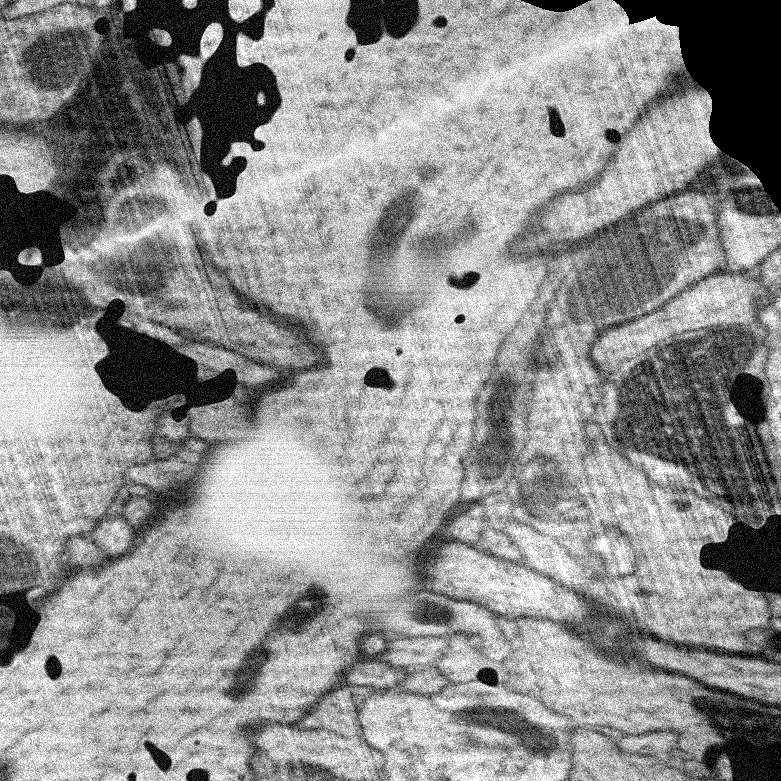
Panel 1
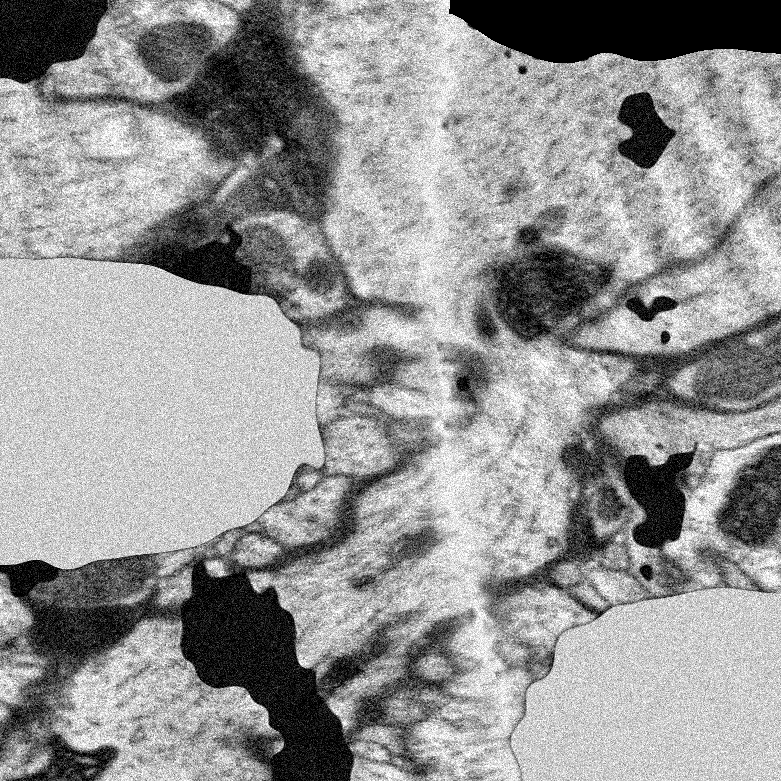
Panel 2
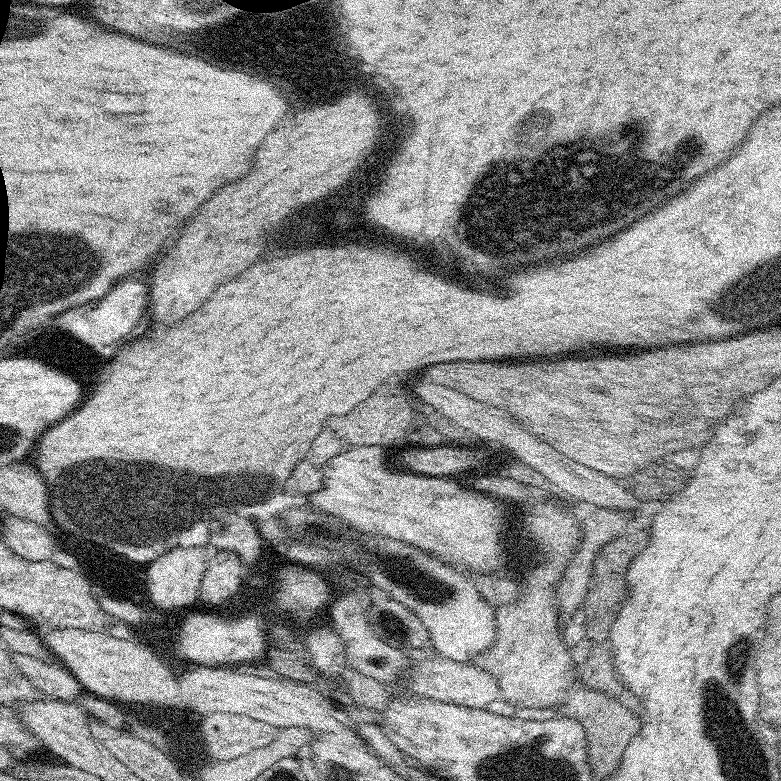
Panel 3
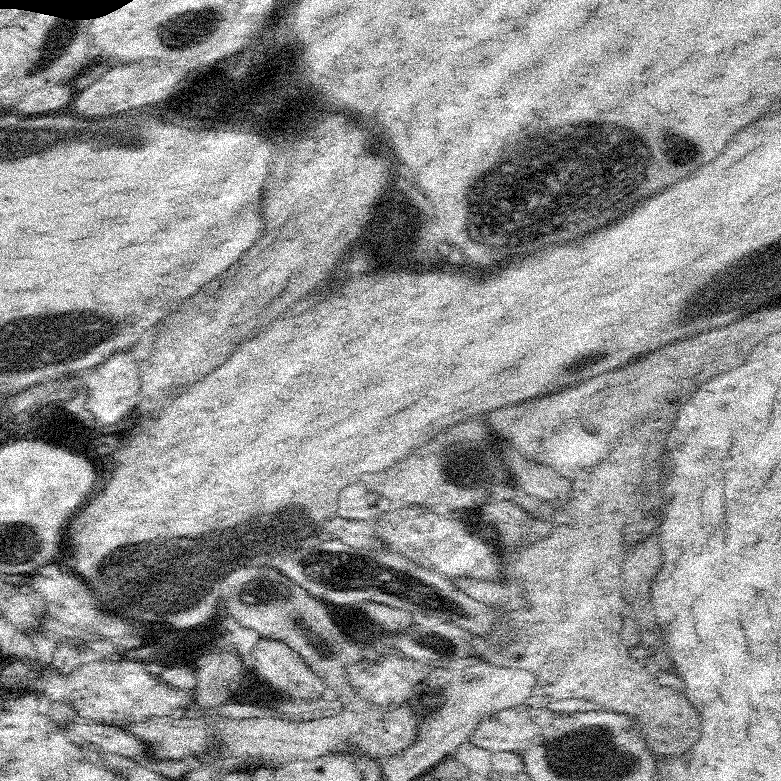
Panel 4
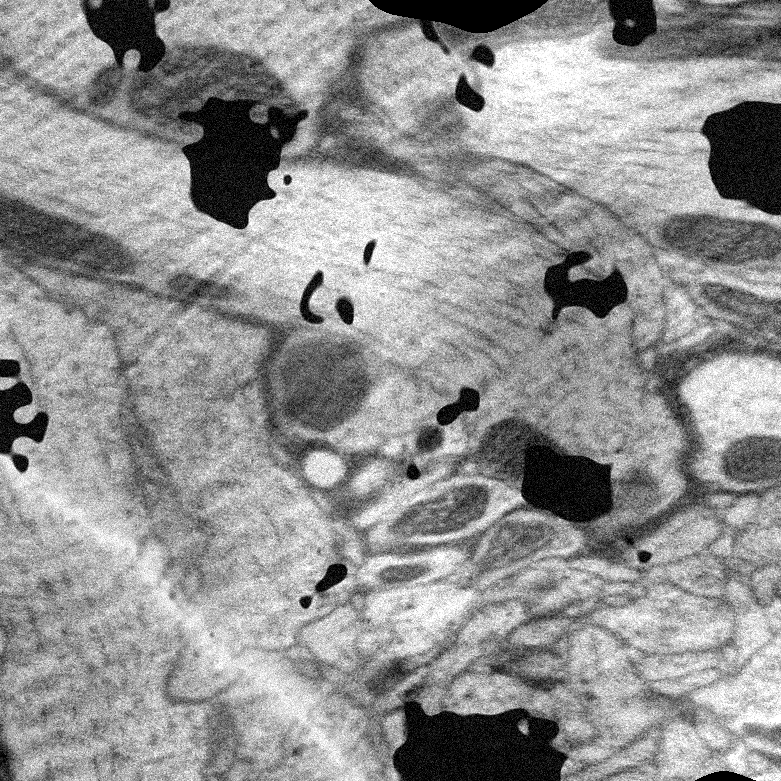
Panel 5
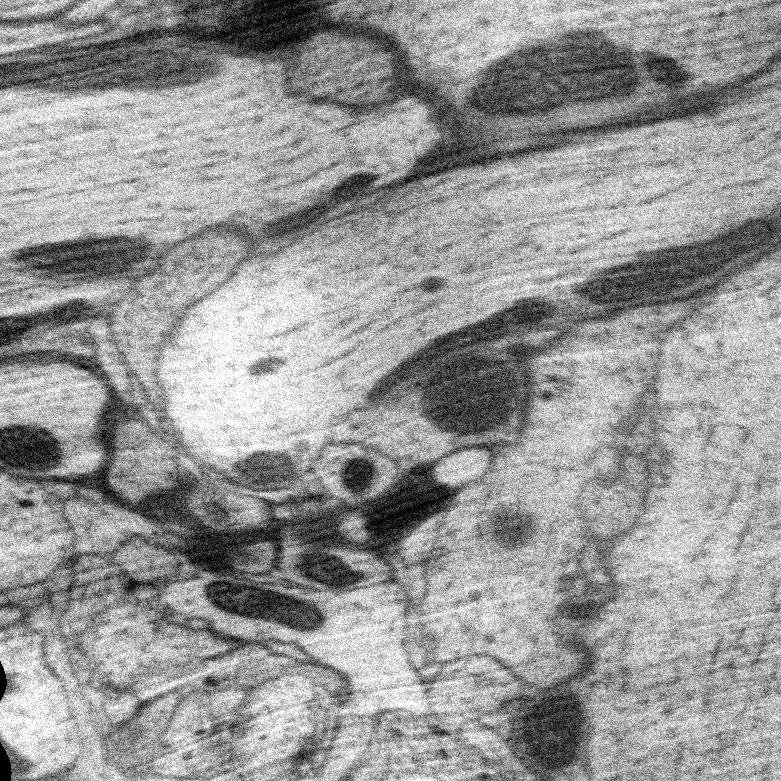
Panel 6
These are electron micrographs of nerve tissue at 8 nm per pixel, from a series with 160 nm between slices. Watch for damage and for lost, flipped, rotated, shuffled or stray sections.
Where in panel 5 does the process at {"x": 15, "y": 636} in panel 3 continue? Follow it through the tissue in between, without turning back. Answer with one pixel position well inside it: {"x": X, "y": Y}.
{"x": 650, "y": 668}

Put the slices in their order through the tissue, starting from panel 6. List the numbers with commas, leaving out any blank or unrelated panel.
6, 5, 4, 3, 2, 1

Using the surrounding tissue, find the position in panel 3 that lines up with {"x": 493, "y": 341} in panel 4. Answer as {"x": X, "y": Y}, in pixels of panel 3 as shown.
{"x": 462, "y": 314}

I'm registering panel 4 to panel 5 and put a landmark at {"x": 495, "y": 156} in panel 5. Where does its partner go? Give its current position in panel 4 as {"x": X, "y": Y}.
{"x": 289, "y": 245}

